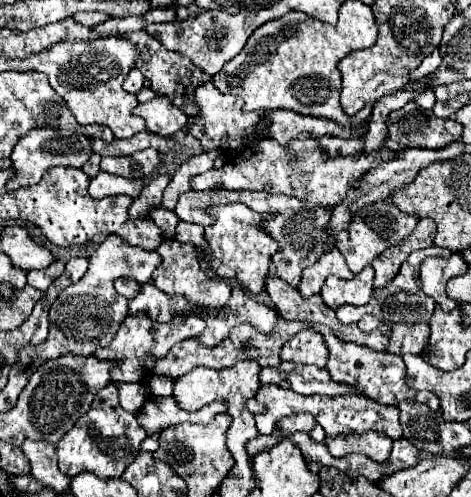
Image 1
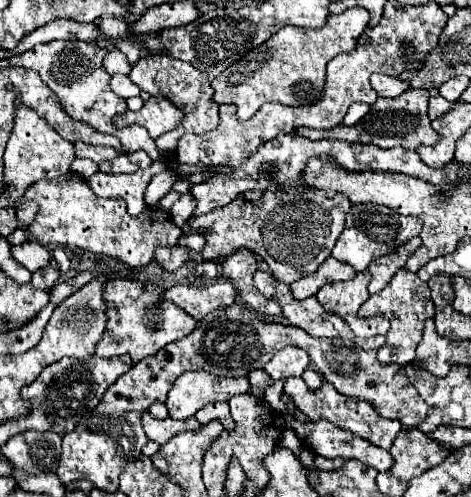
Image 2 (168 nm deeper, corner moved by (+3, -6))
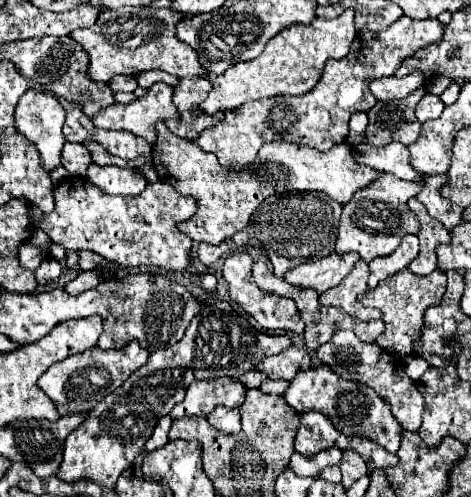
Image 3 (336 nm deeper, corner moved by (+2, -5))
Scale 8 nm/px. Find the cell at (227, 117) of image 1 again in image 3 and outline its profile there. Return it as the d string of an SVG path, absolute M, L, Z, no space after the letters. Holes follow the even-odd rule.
M408 16L398 18L392 26L388 26L382 32L376 34L358 34L352 42L352 48L346 58L330 60L324 66L324 74L320 82L304 96L274 96L264 98L258 102L248 102L246 106L226 112L224 120L218 122L214 128L204 130L194 144L206 152L212 152L218 156L220 164L224 168L230 168L234 172L244 170L250 166L262 144L266 142L290 142L290 144L302 144L316 148L320 152L330 150L334 144L344 142L348 136L348 120L352 112L368 112L376 100L374 94L370 94L368 84L374 78L392 76L398 66L414 54L416 50L440 42L444 34L444 24L440 20L412 20Z

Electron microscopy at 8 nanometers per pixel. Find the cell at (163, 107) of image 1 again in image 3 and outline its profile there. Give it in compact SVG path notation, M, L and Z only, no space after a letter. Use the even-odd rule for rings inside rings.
M158 82L158 84L154 84L154 86L148 88L146 96L140 96L132 104L112 104L112 106L100 110L92 118L92 122L94 122L96 128L102 128L102 130L126 130L126 132L132 132L134 136L140 136L146 142L154 144L156 138L158 138L158 134L156 134L156 122L168 120L168 118L180 118L180 112L172 104L172 86L168 86L164 82Z

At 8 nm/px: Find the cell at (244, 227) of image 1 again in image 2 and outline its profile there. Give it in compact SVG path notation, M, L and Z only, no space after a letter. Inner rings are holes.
M239 249L223 261L223 277L231 279L233 287L239 291L241 301L245 301L257 313L281 317L281 305L263 297L257 287L253 287L253 271L257 271L257 261L249 249Z

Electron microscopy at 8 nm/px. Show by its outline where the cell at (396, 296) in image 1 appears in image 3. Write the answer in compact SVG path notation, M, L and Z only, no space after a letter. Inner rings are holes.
M408 268L400 270L398 274L386 278L386 282L380 282L374 290L368 290L366 296L360 298L364 306L378 308L384 314L384 324L386 330L384 334L376 340L376 344L398 358L406 358L414 354L414 342L422 332L422 322L424 322L424 312L428 306L434 306L442 300L442 294L446 290L446 274L440 270L434 270L428 276L416 276Z

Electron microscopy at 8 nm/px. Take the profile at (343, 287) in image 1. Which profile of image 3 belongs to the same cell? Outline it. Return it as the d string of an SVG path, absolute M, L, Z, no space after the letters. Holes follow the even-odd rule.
M358 262L354 266L354 270L332 290L328 290L326 294L320 294L320 304L322 306L336 306L346 310L346 314L361 321L370 321L370 314L366 312L366 308L358 301L358 296L368 292L368 264L366 262Z

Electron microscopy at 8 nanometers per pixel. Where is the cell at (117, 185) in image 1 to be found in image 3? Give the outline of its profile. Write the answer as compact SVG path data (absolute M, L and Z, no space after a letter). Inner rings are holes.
M90 164L86 178L92 184L96 184L100 190L104 190L106 194L138 196L148 186L146 178L142 178L142 174L138 174L136 170L122 170L118 166Z

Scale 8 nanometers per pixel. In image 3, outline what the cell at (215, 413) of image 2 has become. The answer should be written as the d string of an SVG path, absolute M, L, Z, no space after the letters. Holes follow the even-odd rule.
M216 406L210 414L208 414L208 422L226 432L226 434L236 434L240 430L240 414L238 410L230 410L226 406Z

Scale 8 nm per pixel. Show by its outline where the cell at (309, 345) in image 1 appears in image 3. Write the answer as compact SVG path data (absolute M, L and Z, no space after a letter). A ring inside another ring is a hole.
M290 346L288 350L282 350L280 354L268 356L256 368L264 372L268 378L292 380L298 372L310 368L310 354L300 346Z

